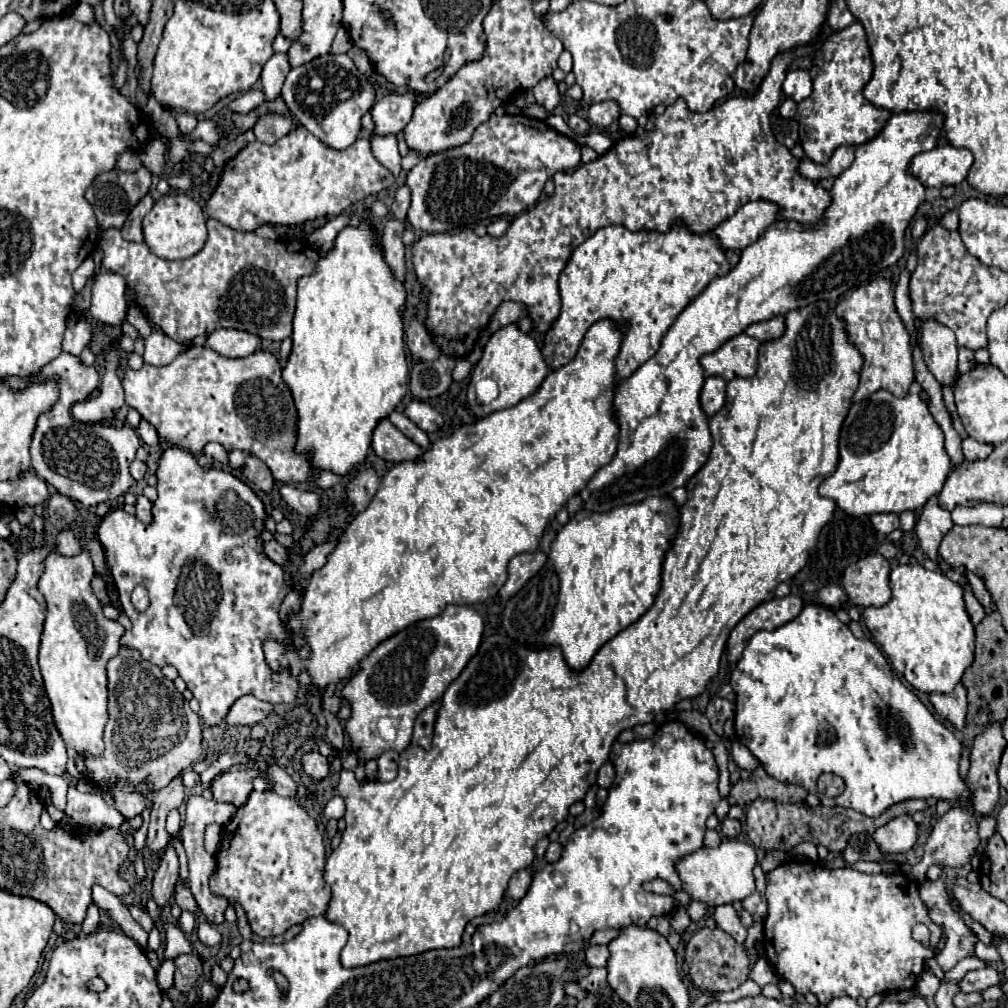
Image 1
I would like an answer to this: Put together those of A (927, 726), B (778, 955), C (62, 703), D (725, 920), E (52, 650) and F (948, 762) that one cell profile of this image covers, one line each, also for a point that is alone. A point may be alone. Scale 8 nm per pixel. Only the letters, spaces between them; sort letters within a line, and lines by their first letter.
A F
B
C E
D

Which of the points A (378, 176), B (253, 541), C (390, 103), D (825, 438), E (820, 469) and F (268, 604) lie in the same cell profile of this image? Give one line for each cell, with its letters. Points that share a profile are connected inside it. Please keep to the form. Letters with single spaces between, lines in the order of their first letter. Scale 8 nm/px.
A
B F
C
D E

